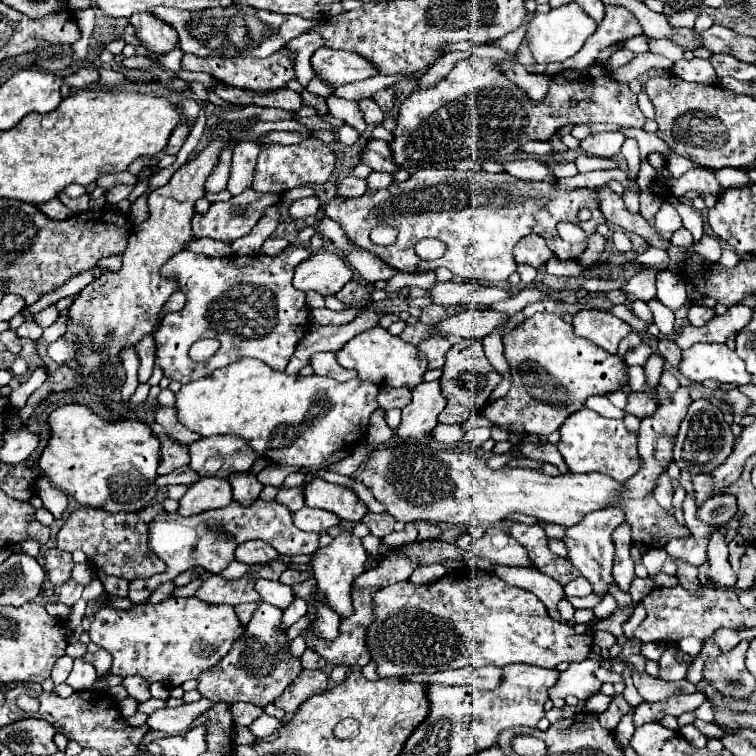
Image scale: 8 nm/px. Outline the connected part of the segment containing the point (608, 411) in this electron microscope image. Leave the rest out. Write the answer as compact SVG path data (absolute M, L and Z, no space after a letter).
M591 396L591 398L587 398L587 408L595 410L597 414L607 416L607 418L623 418L625 416L625 412L621 408L615 408L605 396Z

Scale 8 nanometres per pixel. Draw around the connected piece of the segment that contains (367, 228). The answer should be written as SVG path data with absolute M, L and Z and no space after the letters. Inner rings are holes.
M437 168L419 170L419 172L411 174L411 178L405 180L405 182L393 182L383 190L367 190L359 198L349 198L349 200L333 198L333 200L325 202L321 208L329 218L333 218L335 222L339 222L343 226L347 236L351 240L355 240L357 246L369 250L371 254L375 254L377 258L381 258L383 262L387 262L395 270L401 270L401 272L429 272L429 270L435 270L439 266L445 266L456 277L480 284L501 282L501 280L507 280L511 274L516 272L517 263L514 258L511 258L511 248L515 246L515 242L519 242L523 236L527 236L531 232L543 236L557 258L567 260L567 258L579 258L583 254L583 250L587 248L587 242L581 242L581 244L563 242L561 236L557 234L557 224L559 222L573 222L585 234L593 234L595 228L601 222L605 222L605 218L603 218L603 214L599 210L599 204L597 204L597 196L589 188L577 188L573 192L559 194L559 192L553 190L553 182L531 182L531 180L513 178L511 174L461 172L461 170L449 170L449 168L443 168L443 170L437 170ZM581 208L591 210L591 214L593 214L591 220L579 222L577 212ZM379 224L389 224L399 232L397 242L393 246L377 246L377 244L371 242L369 234ZM421 238L439 238L439 240L443 240L447 244L445 256L442 256L439 260L431 260L431 262L421 260L415 254L415 244Z

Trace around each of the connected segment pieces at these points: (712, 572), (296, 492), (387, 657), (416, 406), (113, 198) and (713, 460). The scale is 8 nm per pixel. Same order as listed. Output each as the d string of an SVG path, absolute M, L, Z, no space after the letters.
M731 522L729 530L717 528L709 540L707 558L709 563L709 582L717 588L733 588L737 582L737 576L731 570L728 556L728 544L737 534L737 524Z
M303 486L279 488L279 494L275 498L277 498L277 502L283 502L293 512L297 512L299 508L305 506L305 502L303 502Z
M475 566L457 568L437 582L431 584L411 584L409 580L379 588L373 594L375 622L367 628L367 650L371 660L377 664L377 674L381 678L393 678L403 674L433 674L441 670L455 670L463 666L507 666L513 662L555 668L559 662L581 662L591 652L591 634L575 634L567 622L555 622L547 614L543 602L517 586L509 586L493 572L477 570Z
M423 382L413 388L413 400L403 408L401 424L395 434L403 440L421 440L437 426L437 416L445 408L439 382Z
M119 184L119 186L111 188L111 190L107 192L107 202L109 202L109 204L117 204L119 200L127 198L131 190L133 190L133 186L125 186L125 184Z
M699 398L691 402L687 410L687 418L683 418L679 426L673 458L681 470L687 470L689 474L705 474L705 472L713 472L717 466L725 462L725 458L733 450L733 444L735 444L735 436L731 432L731 426L725 424L723 412L713 402Z

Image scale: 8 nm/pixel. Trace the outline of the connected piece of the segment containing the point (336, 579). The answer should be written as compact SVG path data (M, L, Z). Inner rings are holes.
M341 532L337 538L327 548L317 550L315 558L311 560L313 564L313 576L317 580L317 588L325 594L327 604L333 612L337 612L341 618L349 618L353 614L353 604L351 604L351 582L357 574L363 570L363 562L367 558L365 548L361 546L361 540L353 536L351 532Z

